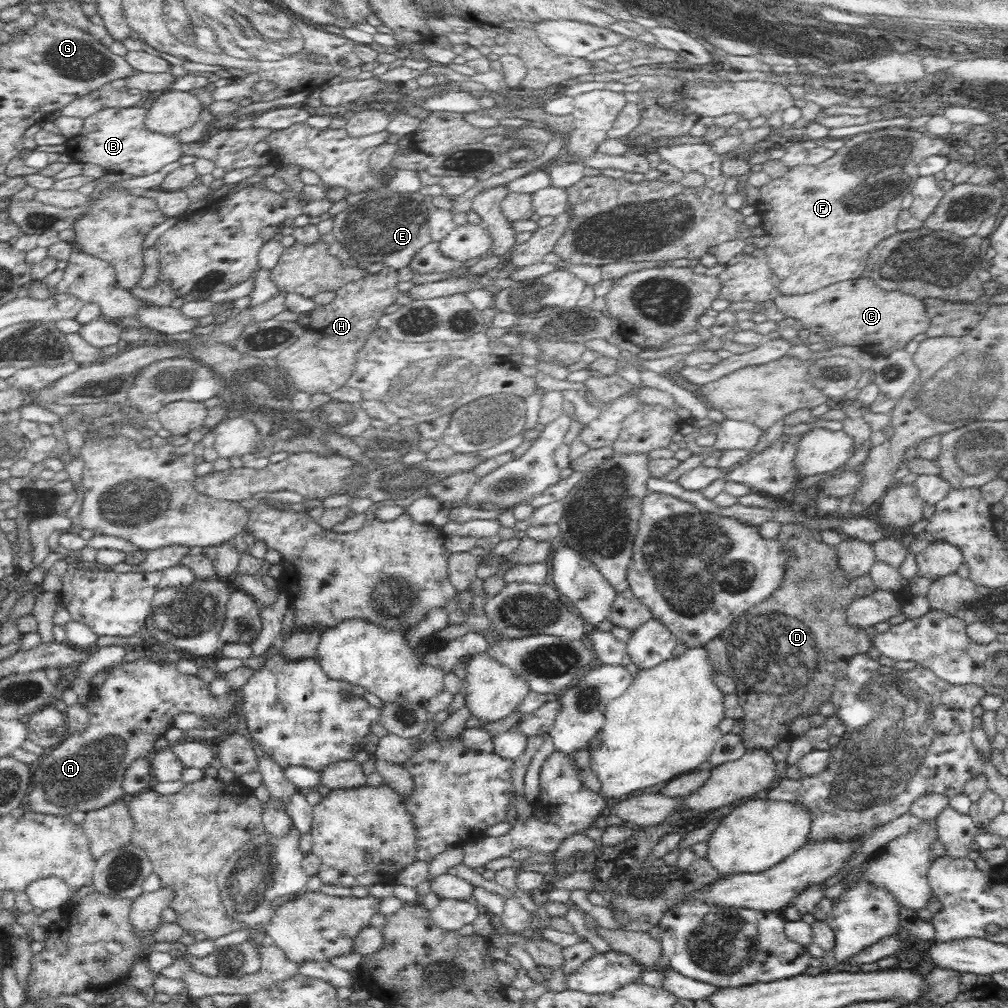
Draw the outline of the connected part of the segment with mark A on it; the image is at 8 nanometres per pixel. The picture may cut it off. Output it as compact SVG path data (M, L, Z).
M131 656L120 665L116 665L114 668L107 670L106 673L106 680L100 685L100 687L93 687L88 704L86 704L87 712L89 713L89 726L86 728L86 731L83 731L82 733L68 733L65 740L57 746L56 750L52 750L48 756L40 757L38 763L35 764L35 769L32 771L31 786L29 787L27 795L27 802L32 805L32 811L42 814L64 816L72 814L72 812L76 812L77 810L87 813L107 807L115 801L124 798L122 791L122 779L125 775L125 770L131 766L131 763L134 762L134 760L139 760L143 757L150 757L153 753L155 742L159 739L159 737L164 735L171 727L179 723L183 717L187 717L189 714L194 714L196 716L203 716L205 719L224 718L228 717L229 712L232 710L235 711L236 709L236 696L235 694L231 694L230 689L226 692L226 694L224 694L224 696L215 698L215 696L210 694L208 683L202 681L202 679L196 675L186 675L180 673L178 669L176 669L176 662L160 662L157 659L156 661L148 661L146 658L140 656Z

